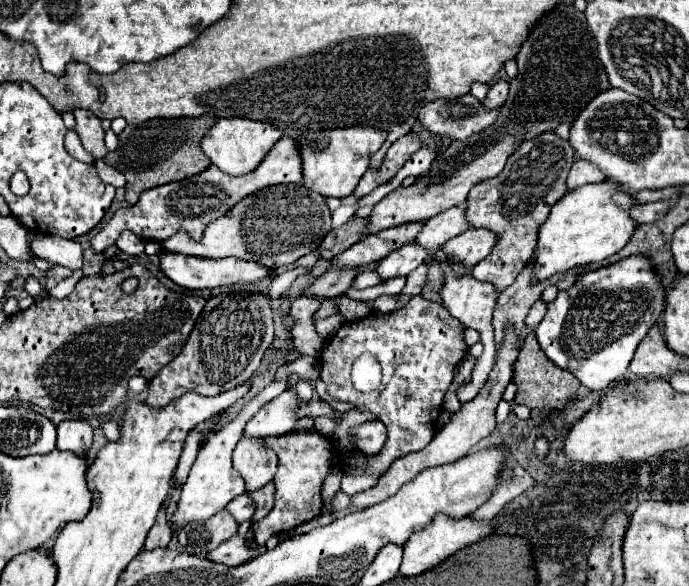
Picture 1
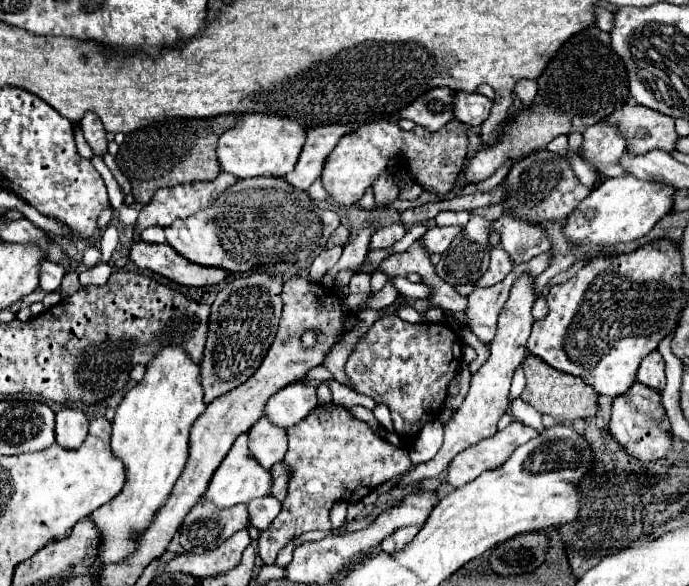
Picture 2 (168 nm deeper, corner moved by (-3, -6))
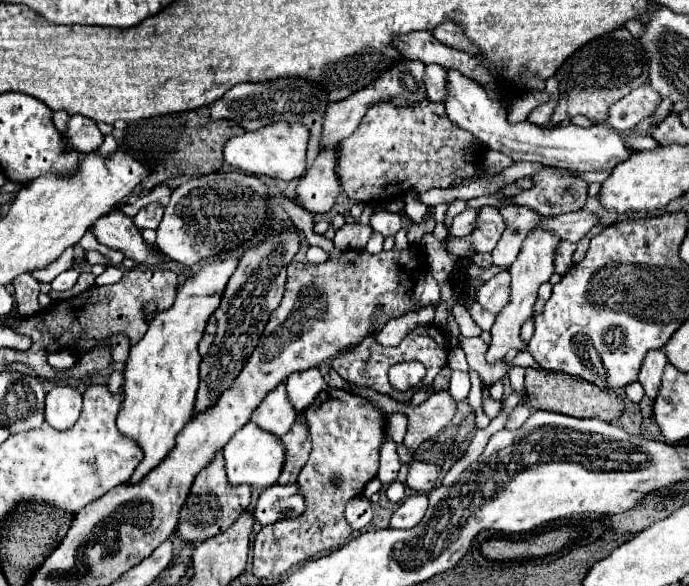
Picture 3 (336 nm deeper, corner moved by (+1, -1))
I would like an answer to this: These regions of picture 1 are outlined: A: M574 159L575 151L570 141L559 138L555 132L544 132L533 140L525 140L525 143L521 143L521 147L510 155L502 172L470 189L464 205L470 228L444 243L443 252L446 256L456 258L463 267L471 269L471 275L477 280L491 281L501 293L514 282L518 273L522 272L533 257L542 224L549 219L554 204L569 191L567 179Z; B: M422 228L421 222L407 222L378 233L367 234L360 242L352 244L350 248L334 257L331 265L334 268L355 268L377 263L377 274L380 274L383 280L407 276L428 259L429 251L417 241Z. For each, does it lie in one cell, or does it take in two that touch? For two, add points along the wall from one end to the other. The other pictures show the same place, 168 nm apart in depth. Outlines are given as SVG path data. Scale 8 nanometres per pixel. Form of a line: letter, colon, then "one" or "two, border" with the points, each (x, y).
A: two, border (470, 227), (486, 227), (497, 236), (497, 242), (472, 270)
B: two, border (416, 239), (402, 244), (376, 262)

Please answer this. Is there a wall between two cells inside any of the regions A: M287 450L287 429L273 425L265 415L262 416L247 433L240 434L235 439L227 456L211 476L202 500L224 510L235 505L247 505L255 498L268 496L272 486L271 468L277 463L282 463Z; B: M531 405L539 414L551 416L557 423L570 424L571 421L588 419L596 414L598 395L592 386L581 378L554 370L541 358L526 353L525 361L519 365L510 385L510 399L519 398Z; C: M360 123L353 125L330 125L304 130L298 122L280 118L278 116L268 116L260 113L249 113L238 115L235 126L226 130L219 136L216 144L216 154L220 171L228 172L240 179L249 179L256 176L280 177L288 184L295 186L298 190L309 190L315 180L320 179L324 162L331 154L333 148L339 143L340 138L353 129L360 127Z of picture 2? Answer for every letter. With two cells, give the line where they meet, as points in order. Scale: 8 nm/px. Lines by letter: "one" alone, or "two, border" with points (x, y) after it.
A: two, border (247, 433), (248, 452), (270, 471)
B: two, border (522, 365), (525, 384), (520, 393), (521, 396)
C: two, border (306, 131), (303, 145), (293, 169), (281, 177)

